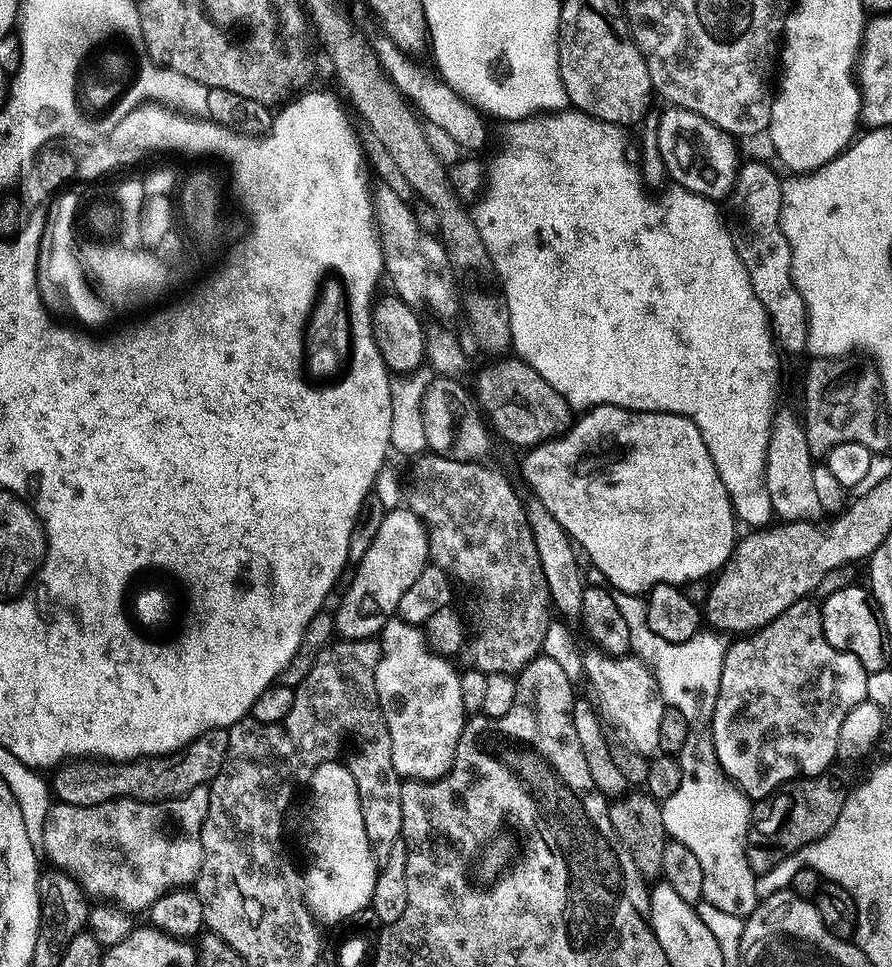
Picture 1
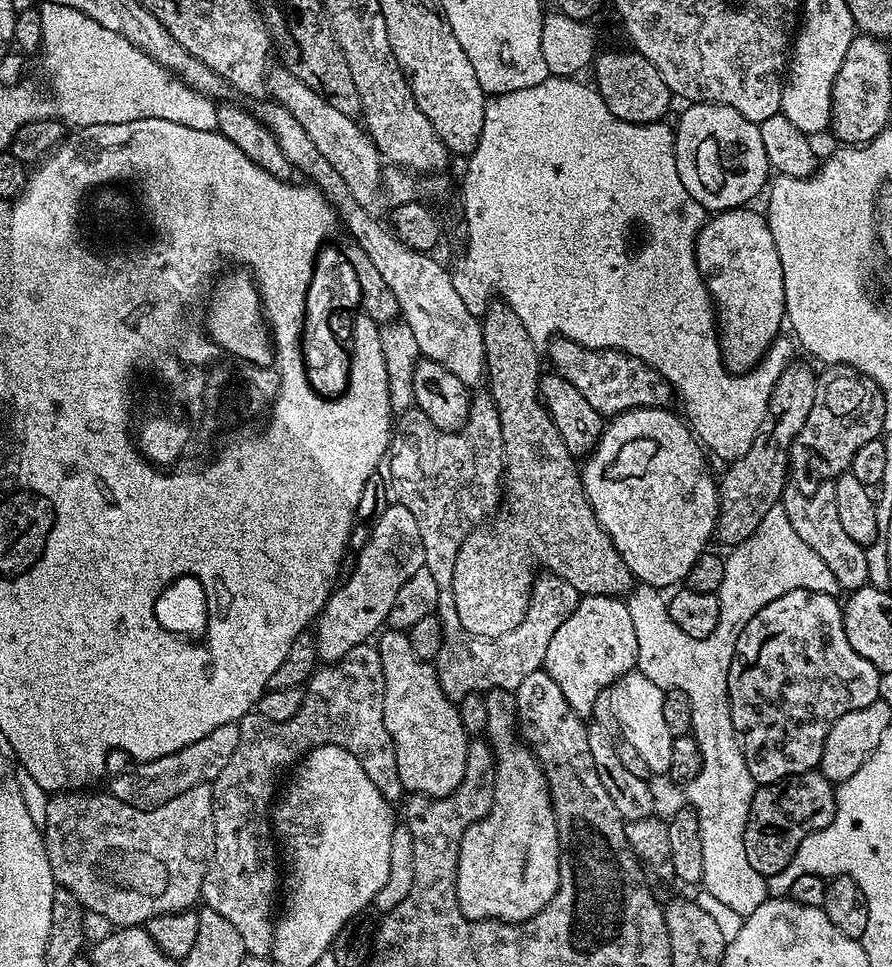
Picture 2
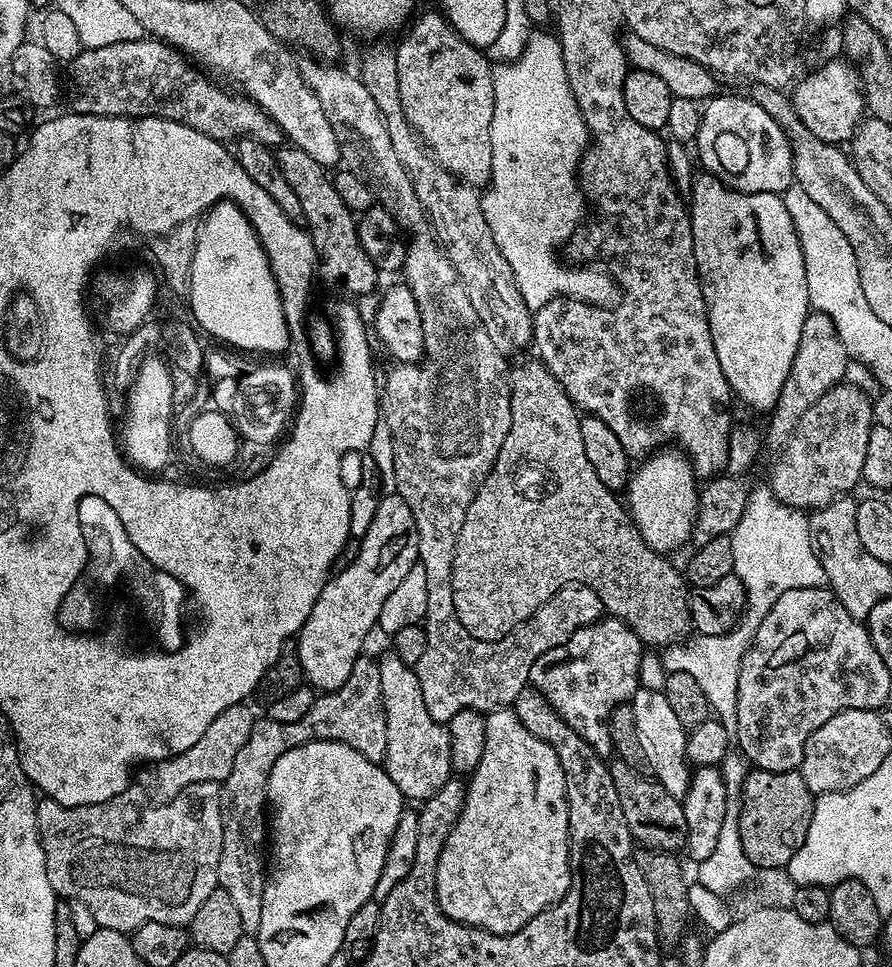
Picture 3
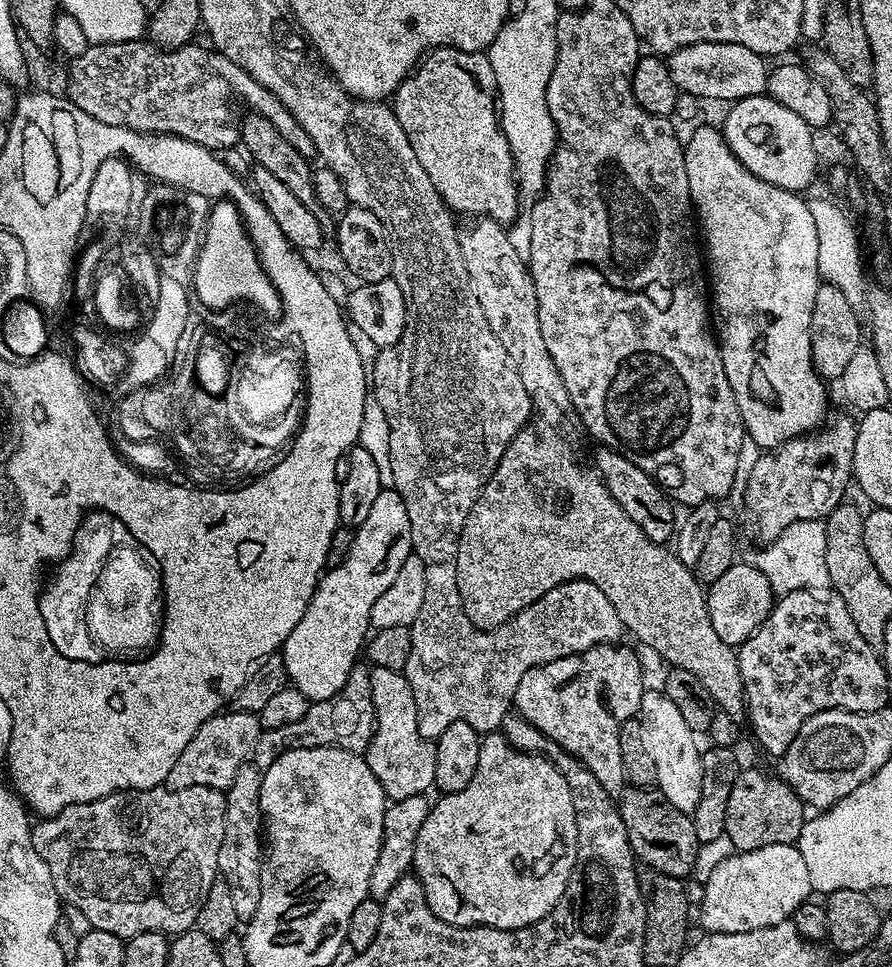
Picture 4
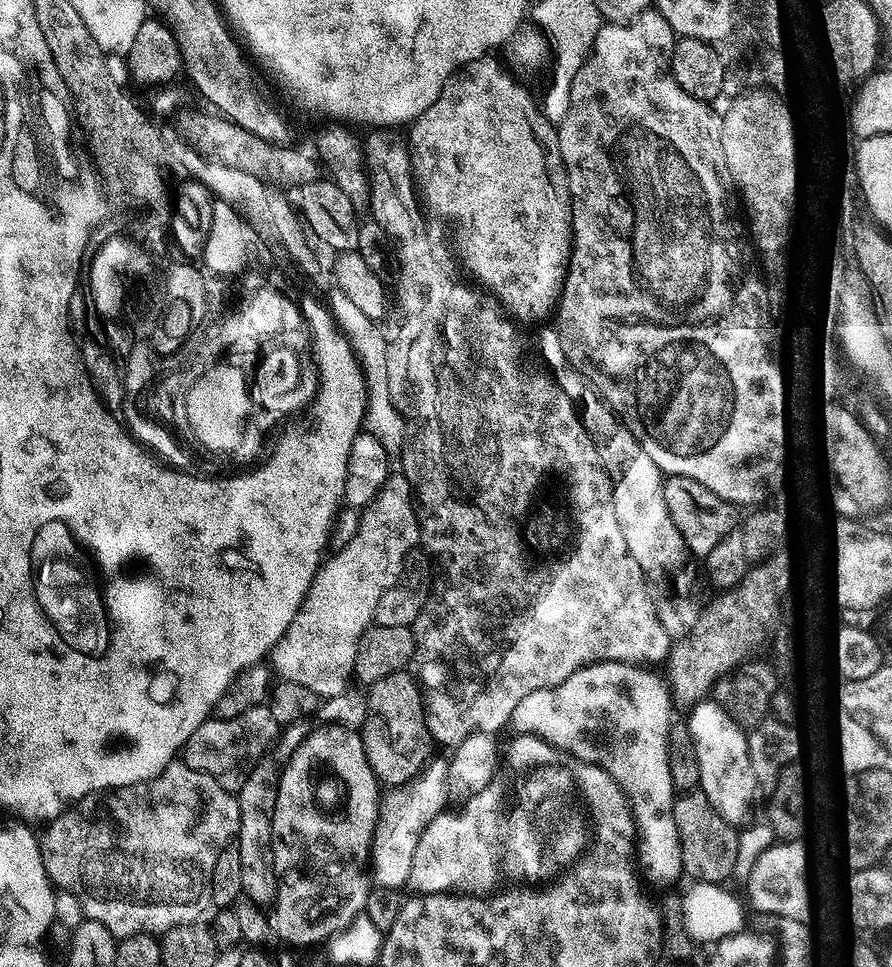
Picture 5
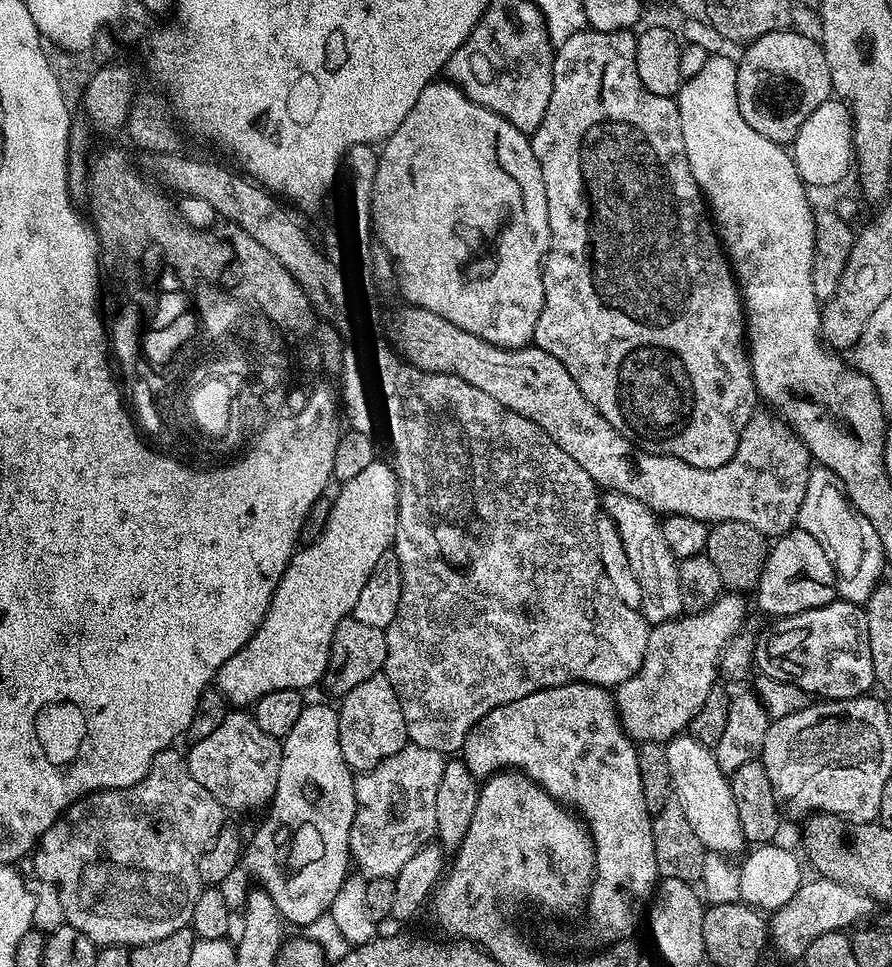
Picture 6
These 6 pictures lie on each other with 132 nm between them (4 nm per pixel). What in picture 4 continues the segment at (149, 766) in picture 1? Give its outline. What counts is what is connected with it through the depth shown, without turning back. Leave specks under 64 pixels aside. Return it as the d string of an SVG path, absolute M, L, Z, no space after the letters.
M221 710L211 716L202 726L198 726L198 734L190 738L186 750L178 754L178 762L170 769L166 784L170 788L185 788L186 786L210 786L227 790L238 775L238 766L248 760L258 742L262 725L259 715L255 712L237 712Z

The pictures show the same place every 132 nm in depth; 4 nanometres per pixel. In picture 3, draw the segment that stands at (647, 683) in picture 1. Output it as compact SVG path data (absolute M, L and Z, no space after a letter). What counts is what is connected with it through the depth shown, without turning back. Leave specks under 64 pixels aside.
M641 686L632 695L630 703L634 710L634 722L638 726L638 743L642 745L642 750L646 750L651 775L669 794L683 798L687 794L693 775L687 756L689 733L682 726L682 722L678 722L678 717L670 707L670 702L666 702L663 691L656 689L655 692L652 688Z

